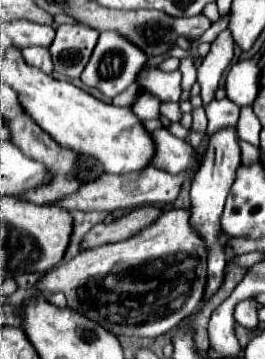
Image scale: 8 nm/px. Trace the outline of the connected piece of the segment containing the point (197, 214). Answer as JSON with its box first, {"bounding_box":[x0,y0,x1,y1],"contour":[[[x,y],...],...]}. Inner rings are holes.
{"bounding_box":[189,127,241,305],"contour":[[[235,127],[221,129],[221,131],[211,135],[205,161],[199,167],[199,171],[197,171],[197,175],[193,177],[193,183],[191,183],[193,191],[191,191],[191,219],[189,221],[191,221],[193,231],[205,241],[205,249],[207,249],[207,285],[205,285],[205,295],[203,295],[201,305],[207,303],[223,283],[223,269],[227,265],[227,253],[225,253],[225,249],[219,241],[219,233],[221,233],[219,219],[221,219],[229,189],[235,181],[235,171],[237,171],[239,163],[241,163],[241,151],[239,151],[239,145],[237,145]]]}

